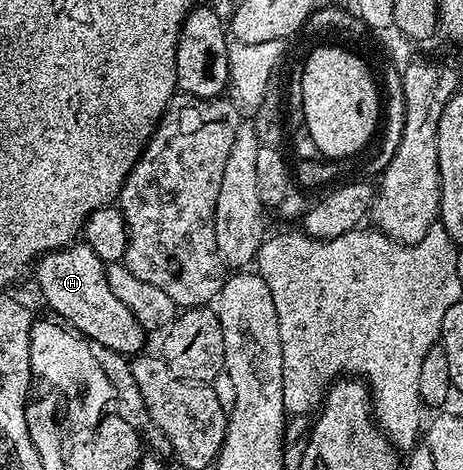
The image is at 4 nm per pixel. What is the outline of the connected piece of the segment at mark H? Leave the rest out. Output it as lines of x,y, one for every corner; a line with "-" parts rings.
84,243
43,253
35,265
37,285
46,303
58,313
56,316
66,326
72,327
82,337
90,337
95,343
103,343
103,347
116,353
140,354
144,350
141,348
145,345
147,331
138,323
135,315
131,315
131,311
127,311
127,307
115,299
107,284
106,268
106,262
101,261
99,255
95,255
95,251

